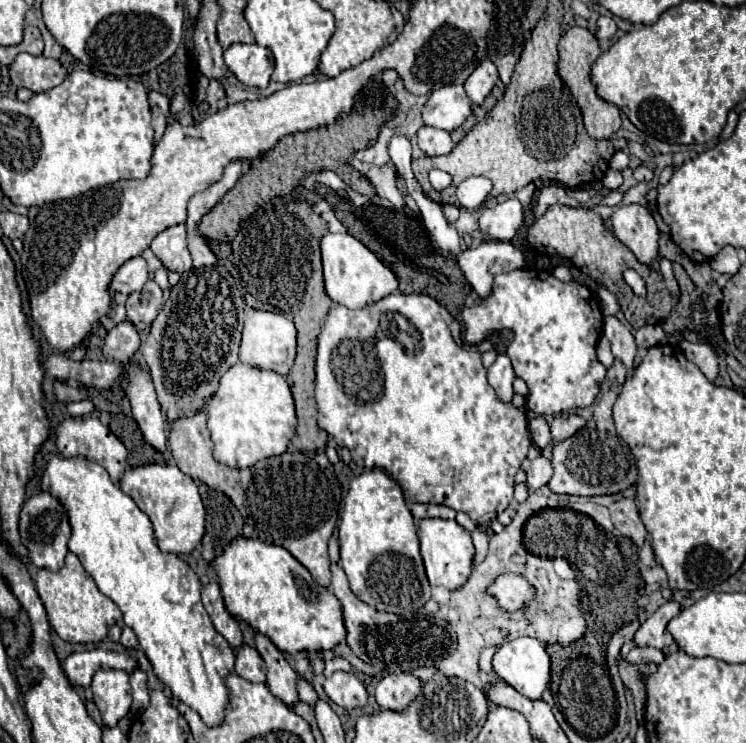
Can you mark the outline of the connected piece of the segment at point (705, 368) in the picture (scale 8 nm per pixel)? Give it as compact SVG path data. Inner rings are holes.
M683 340L679 344L679 348L683 350L683 354L685 354L687 360L691 360L693 364L697 364L701 368L701 372L707 376L709 382L717 380L719 360L717 360L717 356L715 356L715 352L713 352L713 348L709 344L703 344L703 342L691 344L691 342Z

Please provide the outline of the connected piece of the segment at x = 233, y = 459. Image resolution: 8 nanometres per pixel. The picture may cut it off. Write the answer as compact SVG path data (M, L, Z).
M233 364L221 376L217 392L207 400L207 428L215 444L217 462L231 468L247 468L259 460L279 456L295 434L297 418L285 376L271 370L257 370L247 364Z

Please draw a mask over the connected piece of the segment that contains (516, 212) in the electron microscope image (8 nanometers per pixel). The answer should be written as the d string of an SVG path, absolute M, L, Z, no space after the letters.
M509 198L493 208L483 210L479 218L479 232L493 240L511 240L523 224L523 208L517 200Z

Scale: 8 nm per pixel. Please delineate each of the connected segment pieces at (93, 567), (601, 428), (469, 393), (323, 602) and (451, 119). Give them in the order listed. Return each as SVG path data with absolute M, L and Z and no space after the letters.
M47 452L47 454L45 454L45 472L43 472L41 480L39 480L39 490L41 490L41 492L49 492L49 494L65 508L65 514L67 514L69 524L71 524L71 530L73 530L71 540L69 540L69 550L81 560L85 572L95 580L97 588L99 588L105 596L109 596L109 598L121 608L125 624L127 624L129 628L133 628L133 632L137 634L139 644L141 644L141 648L145 650L145 654L147 654L147 658L149 658L149 662L151 662L153 672L157 674L157 678L161 678L161 682L171 690L171 694L173 694L175 698L179 698L181 702L189 704L193 710L197 710L197 712L201 714L201 718L205 720L205 724L209 724L209 726L221 724L221 720L223 720L223 716L225 716L225 706L227 706L227 700L229 700L229 692L227 692L227 688L225 688L225 676L233 670L235 654L233 654L233 650L229 648L227 640L213 628L213 624L211 624L211 620L209 620L209 616L207 616L207 612L205 612L205 608L203 608L203 604L201 604L201 582L199 582L197 574L195 574L183 560L179 560L175 554L163 554L163 552L157 548L155 536L153 536L153 526L151 526L149 518L137 508L137 504L135 504L127 494L121 492L121 488L119 488L115 482L111 482L111 478L109 478L109 474L105 472L105 468L101 468L97 462L93 462L93 460L85 458L85 456L61 458L61 456L53 454L53 452Z
M613 390L605 392L593 412L593 418L585 424L585 446L583 446L583 432L573 434L563 442L555 442L551 464L553 464L553 478L549 480L551 492L557 494L575 494L575 496L597 496L597 494L615 494L635 484L635 460L629 452L629 446L617 436L611 408L617 400Z
M393 292L385 296L383 300L361 308L361 310L349 310L347 306L333 304L325 324L319 334L319 346L317 346L317 380L315 380L315 402L317 402L317 424L323 428L341 448L349 448L353 462L363 468L381 468L385 470L397 484L403 488L407 504L423 502L423 504L443 504L453 510L465 512L475 524L483 524L489 520L495 520L497 514L501 514L509 502L513 500L513 488L515 488L515 474L521 468L521 462L527 458L529 450L529 430L527 430L527 418L525 410L515 408L513 404L503 404L495 398L493 388L487 384L487 370L481 364L481 354L477 350L463 350L459 348L449 332L451 314L437 304L431 296L425 294L401 294Z
M237 536L229 542L223 554L211 560L211 568L215 570L221 594L225 600L225 608L239 622L247 622L255 632L267 636L281 652L303 652L303 650L331 650L345 638L345 626L341 616L339 600L327 588L321 588L317 582L313 586L313 578L305 566L301 566L285 548L275 544L265 544L259 538L243 538Z
M447 84L431 92L423 106L423 122L441 130L455 130L471 114L471 100L461 84Z

